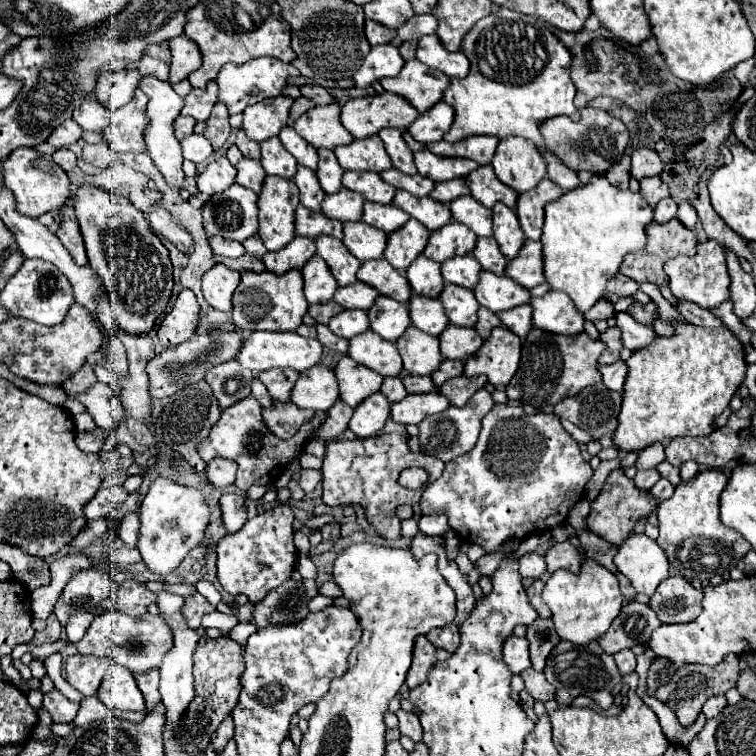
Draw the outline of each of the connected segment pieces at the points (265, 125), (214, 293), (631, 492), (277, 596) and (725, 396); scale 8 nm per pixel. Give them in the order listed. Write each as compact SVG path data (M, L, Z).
M278 96L278 98L266 98L266 102L258 102L254 106L248 106L244 114L244 132L250 140L262 142L270 136L278 136L280 130L288 124L288 110L292 106L292 98Z
M214 264L204 276L202 276L202 294L206 302L222 312L232 310L232 294L240 284L240 272L232 270L224 264Z
M618 468L618 470L610 472L600 494L596 496L596 500L592 500L590 506L592 506L592 510L590 510L590 516L586 518L588 530L594 532L596 536L600 536L602 540L606 540L608 544L620 546L622 540L632 532L636 520L642 516L648 516L658 506L658 500L656 498L652 500L650 492L646 492L646 490L638 490L634 480L630 480L624 474L624 470Z
M286 580L282 586L270 590L262 602L254 606L252 624L266 628L270 624L294 624L300 622L308 608L306 604L318 594L314 580Z
M670 320L678 330L674 330L674 338L654 338L650 346L638 348L626 360L628 374L624 384L624 400L618 416L618 430L614 432L614 444L624 452L638 452L652 442L662 442L662 438L680 438L680 436L708 436L714 432L712 420L722 414L736 390L740 388L746 376L746 354L744 346L728 332L724 326L706 328L694 326L680 320Z

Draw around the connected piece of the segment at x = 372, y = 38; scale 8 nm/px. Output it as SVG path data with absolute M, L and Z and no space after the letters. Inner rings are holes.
M366 20L366 38L370 42L370 46L378 46L378 44L388 44L394 36L396 36L396 30L390 30L386 26L382 26L380 22L374 22L374 20Z

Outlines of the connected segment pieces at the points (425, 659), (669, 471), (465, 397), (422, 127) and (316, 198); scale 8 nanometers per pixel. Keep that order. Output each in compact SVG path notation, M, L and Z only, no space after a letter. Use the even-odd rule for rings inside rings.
M418 636L416 638L416 644L414 644L414 656L412 656L412 666L406 674L406 684L408 688L414 688L418 684L422 684L426 680L426 674L430 670L430 666L434 662L442 662L442 660L448 660L452 654L442 650L442 648L436 648L432 646L424 636Z
M664 460L664 462L660 462L660 464L656 466L656 470L660 472L660 476L662 476L662 478L668 478L674 486L678 486L678 484L682 482L682 478L680 478L680 470L678 470L676 466L670 466L666 460Z
M458 376L458 378L450 378L448 382L444 382L438 392L444 394L452 406L464 406L476 390L480 390L486 384L486 376L478 376L478 378L466 378L466 376Z
M440 100L438 104L434 104L430 110L422 112L410 126L408 132L412 134L414 140L430 144L430 142L438 142L442 140L442 136L450 130L454 120L454 108L450 104L446 104L444 100Z
M298 166L298 172L294 176L294 182L300 190L300 202L310 208L310 210L320 210L320 202L324 200L324 190L320 188L320 182L316 178L316 172L306 168L306 166Z

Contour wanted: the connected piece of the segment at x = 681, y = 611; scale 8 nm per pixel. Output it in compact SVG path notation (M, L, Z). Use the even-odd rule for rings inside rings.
M670 576L654 592L650 608L658 614L662 624L678 624L678 622L692 622L702 612L702 604L700 602L702 602L702 590L696 590L692 586L692 582L688 582L682 576Z

